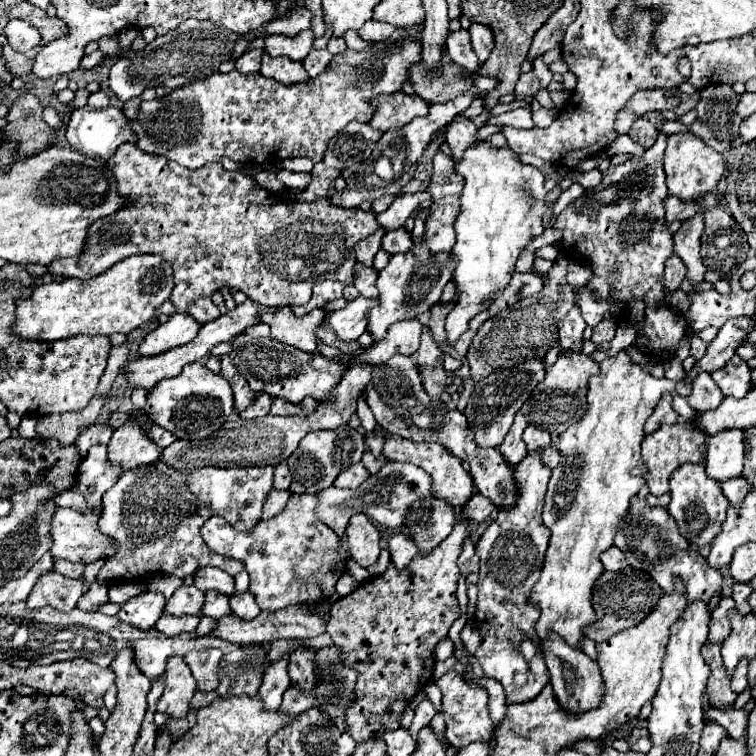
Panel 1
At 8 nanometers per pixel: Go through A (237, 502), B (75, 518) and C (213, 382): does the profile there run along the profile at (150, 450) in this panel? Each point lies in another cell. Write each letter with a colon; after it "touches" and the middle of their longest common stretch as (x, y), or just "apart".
A: touches (140, 465)
B: apart
C: touches (149, 415)

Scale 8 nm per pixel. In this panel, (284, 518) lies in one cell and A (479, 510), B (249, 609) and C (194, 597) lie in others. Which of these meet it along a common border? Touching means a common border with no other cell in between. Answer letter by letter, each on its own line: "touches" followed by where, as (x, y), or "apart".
A: apart
B: touches (254, 599)
C: apart

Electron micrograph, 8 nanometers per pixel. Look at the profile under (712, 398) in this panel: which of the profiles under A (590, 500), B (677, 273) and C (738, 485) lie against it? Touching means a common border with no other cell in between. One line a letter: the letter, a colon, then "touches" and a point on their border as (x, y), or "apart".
A: touches (691, 406)
B: apart
C: apart

